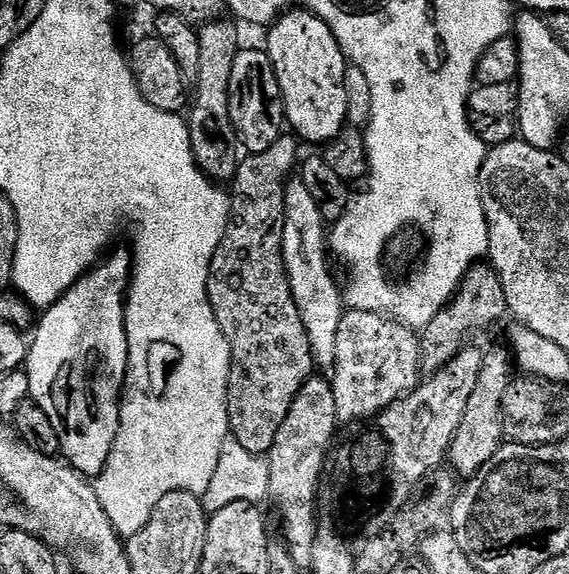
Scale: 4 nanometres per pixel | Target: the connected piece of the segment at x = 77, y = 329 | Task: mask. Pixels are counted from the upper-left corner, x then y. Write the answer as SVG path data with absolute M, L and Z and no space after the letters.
M111 252L109 254L109 257L111 256L110 261L103 260L101 263L95 265L94 268L91 269L89 273L82 276L51 309L45 310L45 312L41 314L42 322L38 325L38 334L32 337L32 340L29 342L26 364L24 366L26 374L28 375L28 383L30 384L31 398L42 408L44 415L48 415L48 419L52 419L52 427L56 427L56 439L60 439L60 443L62 444L60 453L64 458L65 464L69 465L75 473L81 473L82 476L87 479L98 477L100 471L104 471L104 467L108 463L108 455L112 455L112 447L116 443L116 435L120 427L122 390L126 383L128 335L126 334L126 306L124 302L130 287L132 257L129 252L113 253L114 252Z

